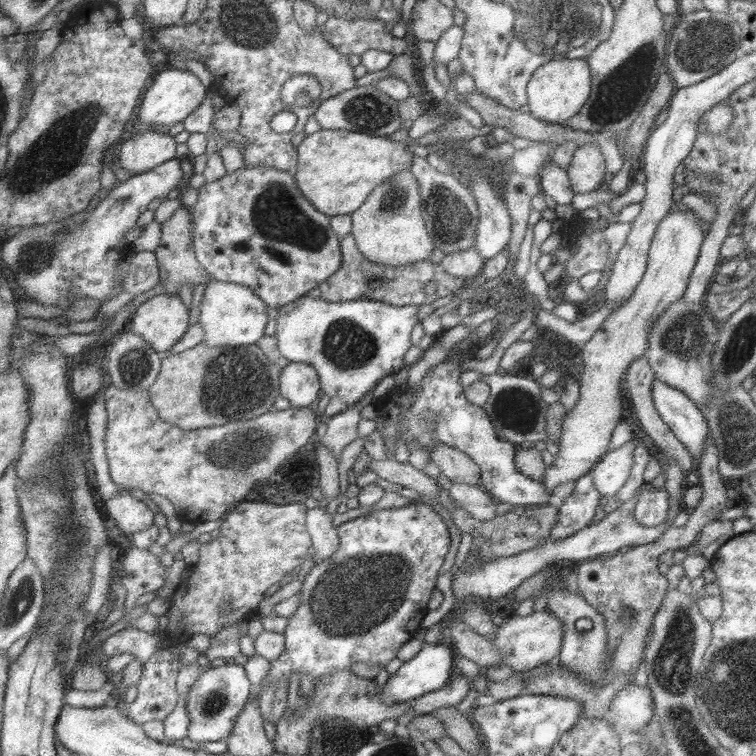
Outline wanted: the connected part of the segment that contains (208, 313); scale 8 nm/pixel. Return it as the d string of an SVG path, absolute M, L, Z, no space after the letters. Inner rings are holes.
M217 278L212 280L206 289L200 315L200 322L206 326L207 344L212 347L259 344L270 324L270 308L253 288Z

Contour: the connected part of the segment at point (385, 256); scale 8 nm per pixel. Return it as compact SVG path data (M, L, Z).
M405 170L394 179L381 184L366 200L366 204L353 214L354 230L362 252L376 264L399 268L430 259L437 244L425 218L425 204L421 185L412 170Z

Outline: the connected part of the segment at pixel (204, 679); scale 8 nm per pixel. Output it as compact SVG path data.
M225 664L220 668L203 672L190 694L186 696L193 722L189 738L197 743L228 740L233 735L239 716L250 702L254 688L255 684L249 677L247 667L242 664Z

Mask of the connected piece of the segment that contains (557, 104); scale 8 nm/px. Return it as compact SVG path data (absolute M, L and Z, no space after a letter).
M586 59L550 60L535 72L529 84L530 112L546 122L558 123L572 119L592 94L592 69Z

